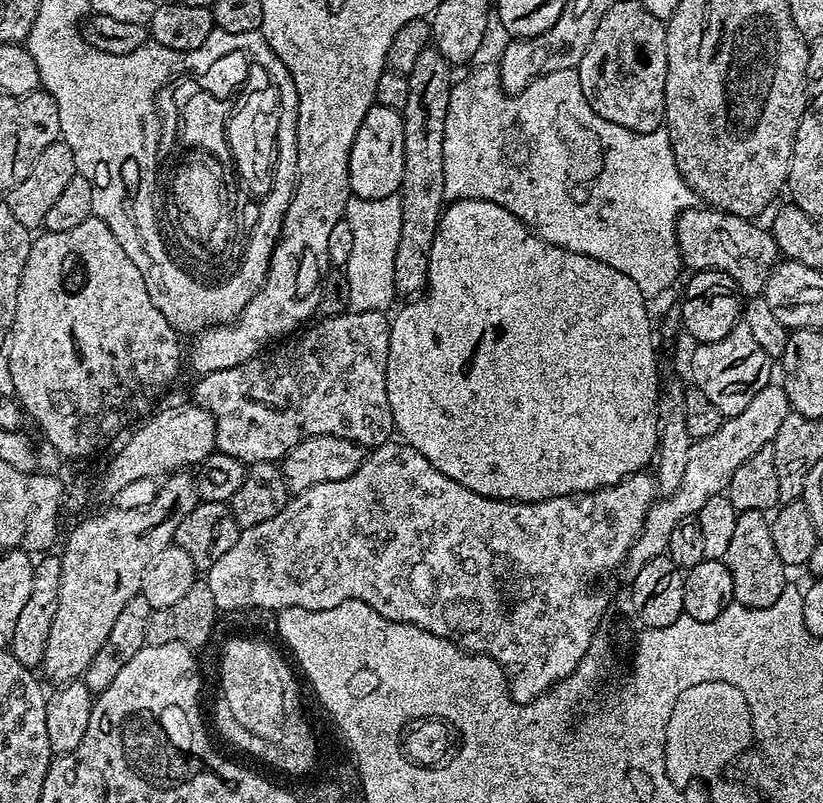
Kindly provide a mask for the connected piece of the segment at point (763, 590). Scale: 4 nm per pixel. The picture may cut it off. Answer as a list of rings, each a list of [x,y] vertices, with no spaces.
[[[746,510],[737,515],[734,522],[734,534],[724,555],[724,565],[730,570],[734,582],[732,599],[743,608],[769,608],[778,602],[786,583],[786,567],[771,537],[770,520],[758,510]]]

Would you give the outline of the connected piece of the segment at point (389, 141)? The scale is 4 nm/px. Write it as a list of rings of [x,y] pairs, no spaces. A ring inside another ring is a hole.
[[[375,103],[362,118],[354,146],[350,150],[348,186],[352,196],[373,200],[397,195],[404,169],[404,118],[386,106]]]

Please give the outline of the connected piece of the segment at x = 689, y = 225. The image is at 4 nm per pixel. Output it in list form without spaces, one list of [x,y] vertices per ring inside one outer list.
[[[707,206],[688,208],[680,214],[675,234],[680,262],[685,269],[732,276],[744,298],[763,293],[768,275],[778,263],[779,252],[771,231],[747,217],[730,215]]]

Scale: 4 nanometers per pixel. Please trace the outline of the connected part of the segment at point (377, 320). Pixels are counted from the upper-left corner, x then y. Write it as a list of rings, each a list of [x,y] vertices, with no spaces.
[[[349,310],[343,312],[341,316],[326,316],[317,319],[317,321],[313,328],[305,327],[299,334],[292,334],[281,339],[275,346],[261,351],[238,366],[226,370],[205,372],[197,379],[200,381],[197,382],[191,399],[198,407],[206,409],[214,418],[216,423],[216,451],[222,454],[230,454],[230,458],[238,458],[247,466],[249,464],[283,461],[284,456],[290,449],[301,444],[306,438],[314,438],[315,436],[346,438],[368,450],[377,448],[379,444],[389,443],[393,439],[394,425],[392,411],[390,410],[390,398],[386,398],[386,366],[388,365],[388,347],[392,333],[389,317],[383,312],[354,312]]]

